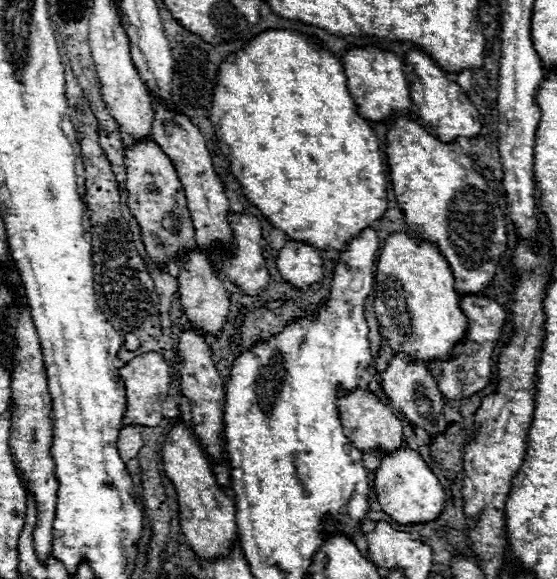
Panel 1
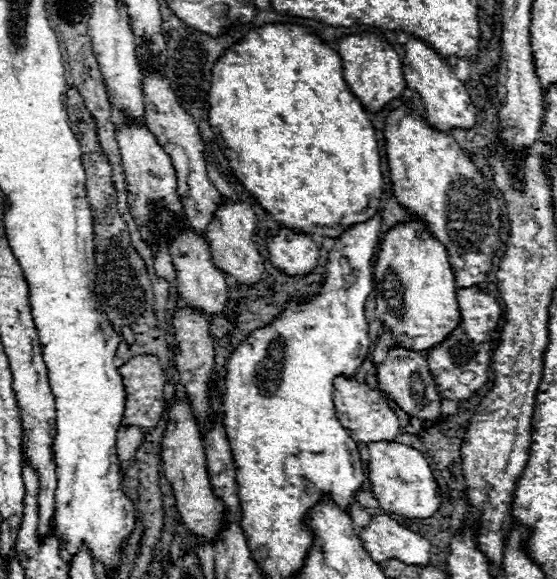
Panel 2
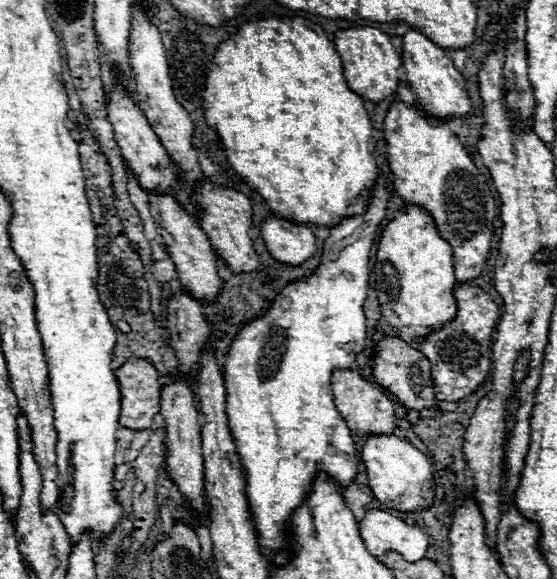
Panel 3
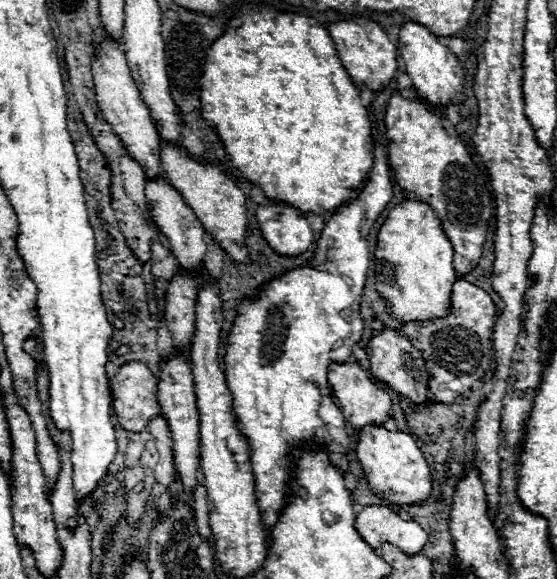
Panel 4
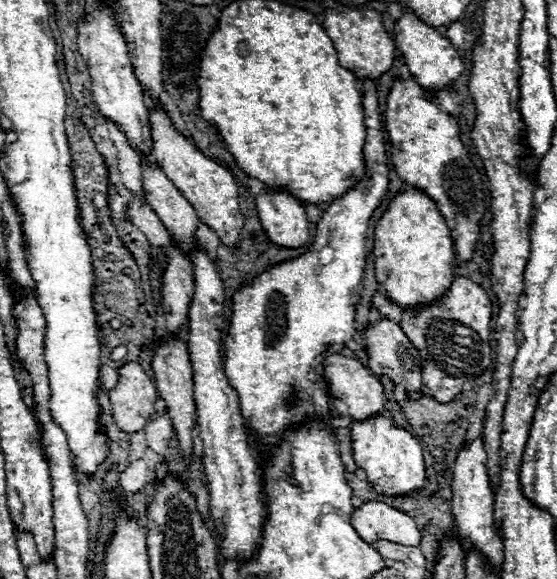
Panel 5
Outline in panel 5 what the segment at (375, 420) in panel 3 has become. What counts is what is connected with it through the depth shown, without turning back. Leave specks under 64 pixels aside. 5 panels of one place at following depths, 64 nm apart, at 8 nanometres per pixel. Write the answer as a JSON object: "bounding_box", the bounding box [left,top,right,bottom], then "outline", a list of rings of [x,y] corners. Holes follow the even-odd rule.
{"bounding_box":[324,352,384,420],"outline":[[[346,352],[326,356],[324,358],[324,378],[330,388],[330,402],[340,414],[346,414],[356,420],[364,420],[384,410],[384,388],[380,380],[370,370],[366,370],[366,366],[356,356],[350,356]]]}

